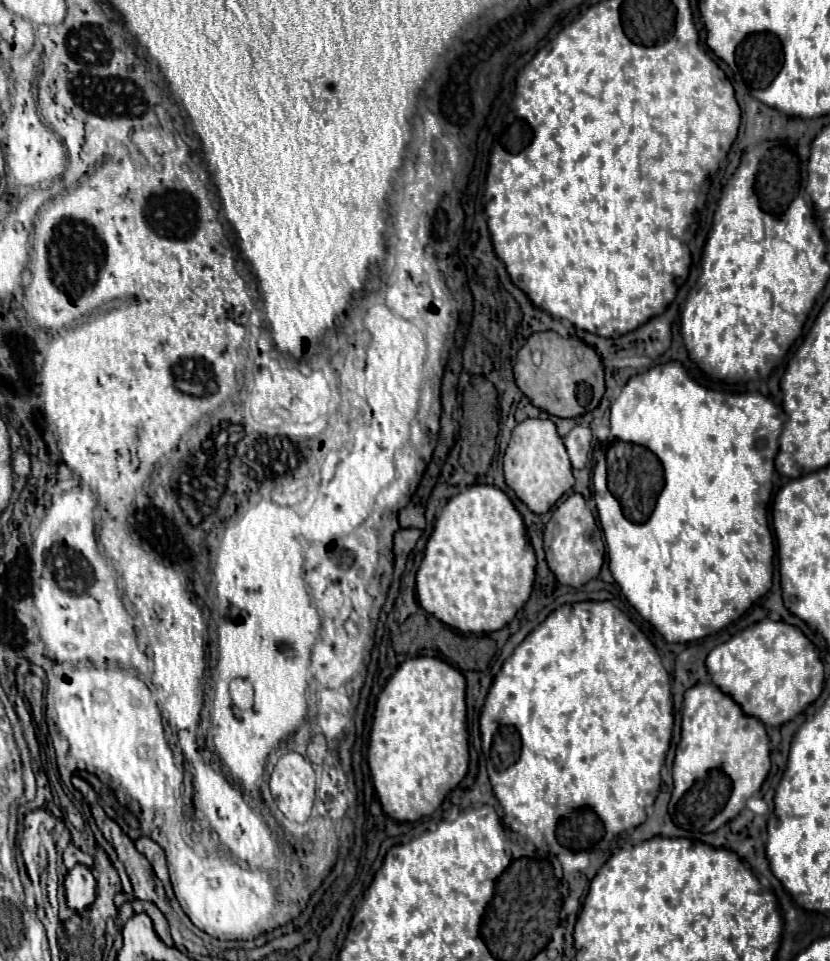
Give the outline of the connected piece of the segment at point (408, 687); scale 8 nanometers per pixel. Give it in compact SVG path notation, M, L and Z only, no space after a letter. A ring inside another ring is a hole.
M409 658L391 676L377 698L367 748L367 762L375 790L379 794L383 810L391 818L405 822L433 814L441 806L445 796L465 778L469 766L469 734L465 714L465 676L441 658Z

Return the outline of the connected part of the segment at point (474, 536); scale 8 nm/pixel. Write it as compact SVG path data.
M473 484L453 496L435 522L435 530L425 548L425 558L417 572L417 598L429 614L451 628L475 634L495 632L507 626L517 610L529 600L535 582L535 566L537 560L533 546L527 540L525 522L511 498L497 486Z

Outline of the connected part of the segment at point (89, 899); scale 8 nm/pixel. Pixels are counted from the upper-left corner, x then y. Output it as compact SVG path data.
M77 864L69 874L65 876L65 894L67 894L67 906L81 912L89 908L95 902L95 878L91 870L83 864Z

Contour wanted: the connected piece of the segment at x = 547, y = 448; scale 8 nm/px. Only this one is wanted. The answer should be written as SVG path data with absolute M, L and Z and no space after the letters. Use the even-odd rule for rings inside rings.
M527 418L515 426L505 452L503 470L507 484L535 514L549 512L555 506L555 502L575 484L571 472L573 468L563 438L557 434L557 426L551 420L541 420L541 418Z

